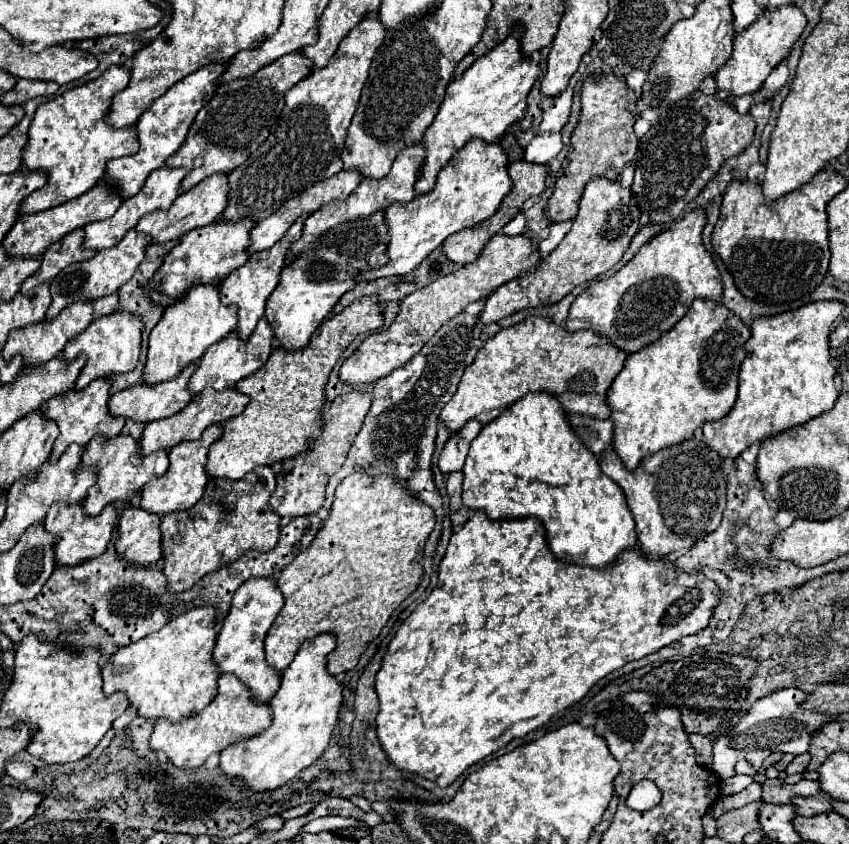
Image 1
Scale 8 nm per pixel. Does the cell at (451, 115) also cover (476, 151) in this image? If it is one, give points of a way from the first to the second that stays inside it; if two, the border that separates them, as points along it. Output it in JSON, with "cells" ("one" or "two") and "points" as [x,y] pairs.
{"cells":"two","points":[[435,187],[439,171],[451,159],[454,159],[454,156],[463,147],[466,147],[470,140],[478,139],[486,144],[499,143]]}

